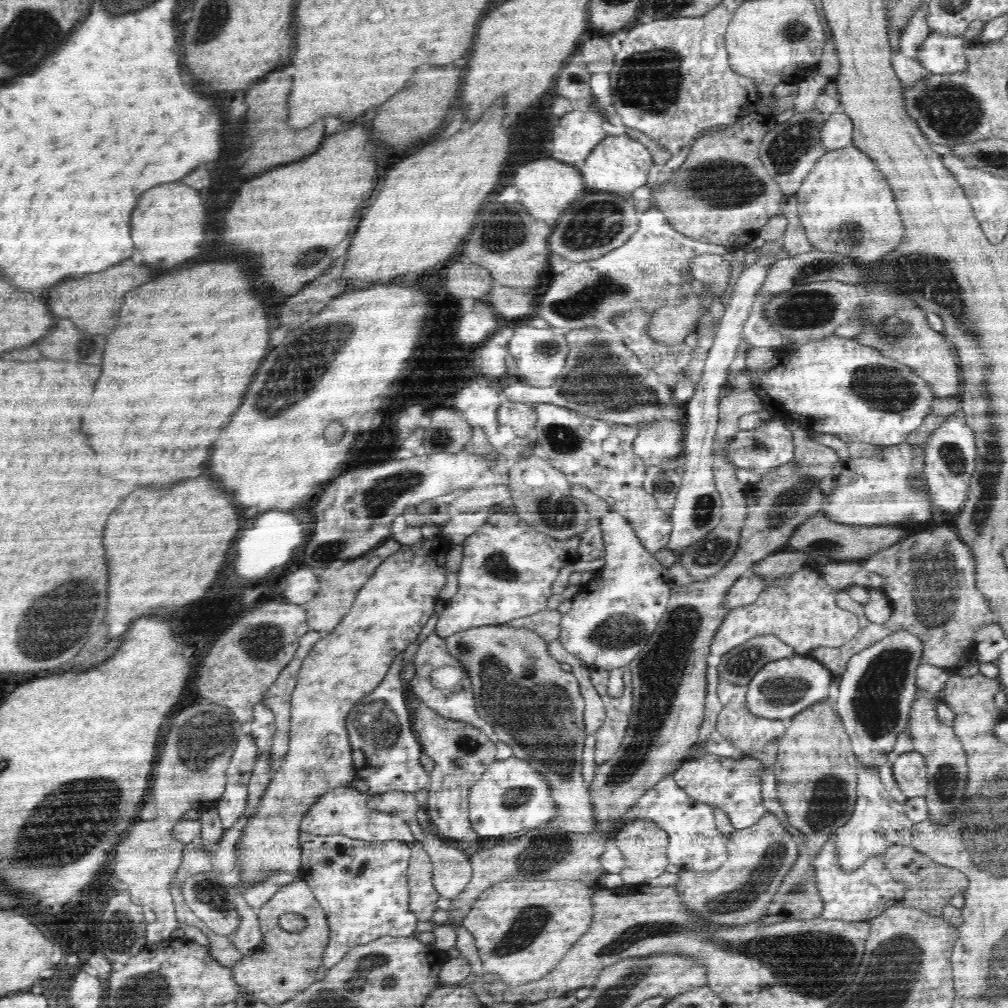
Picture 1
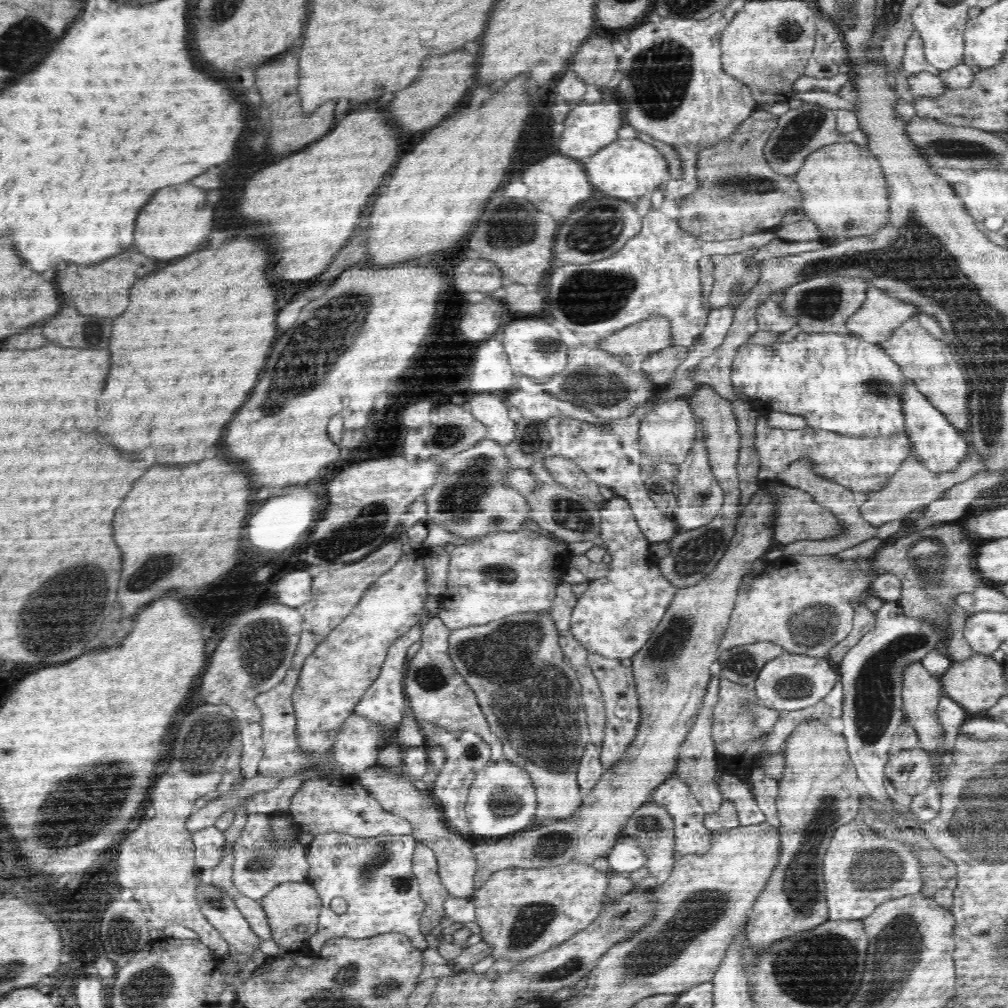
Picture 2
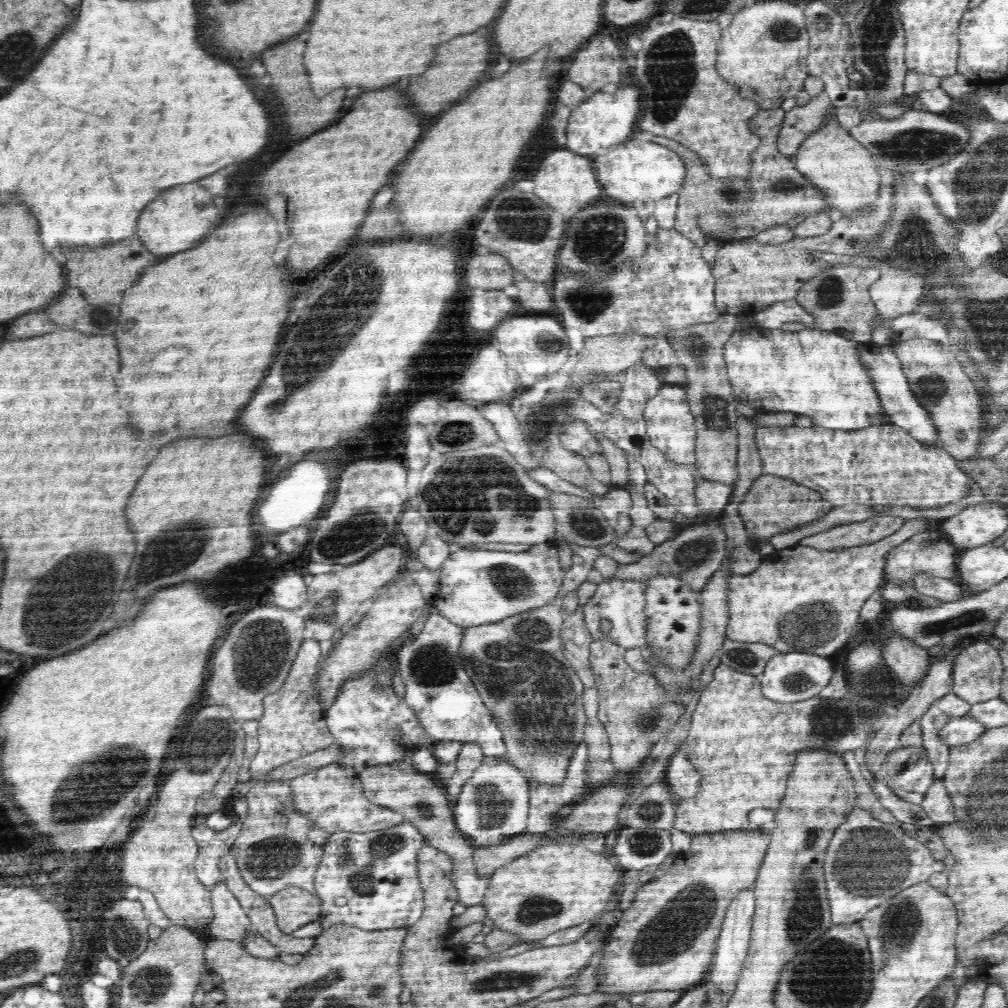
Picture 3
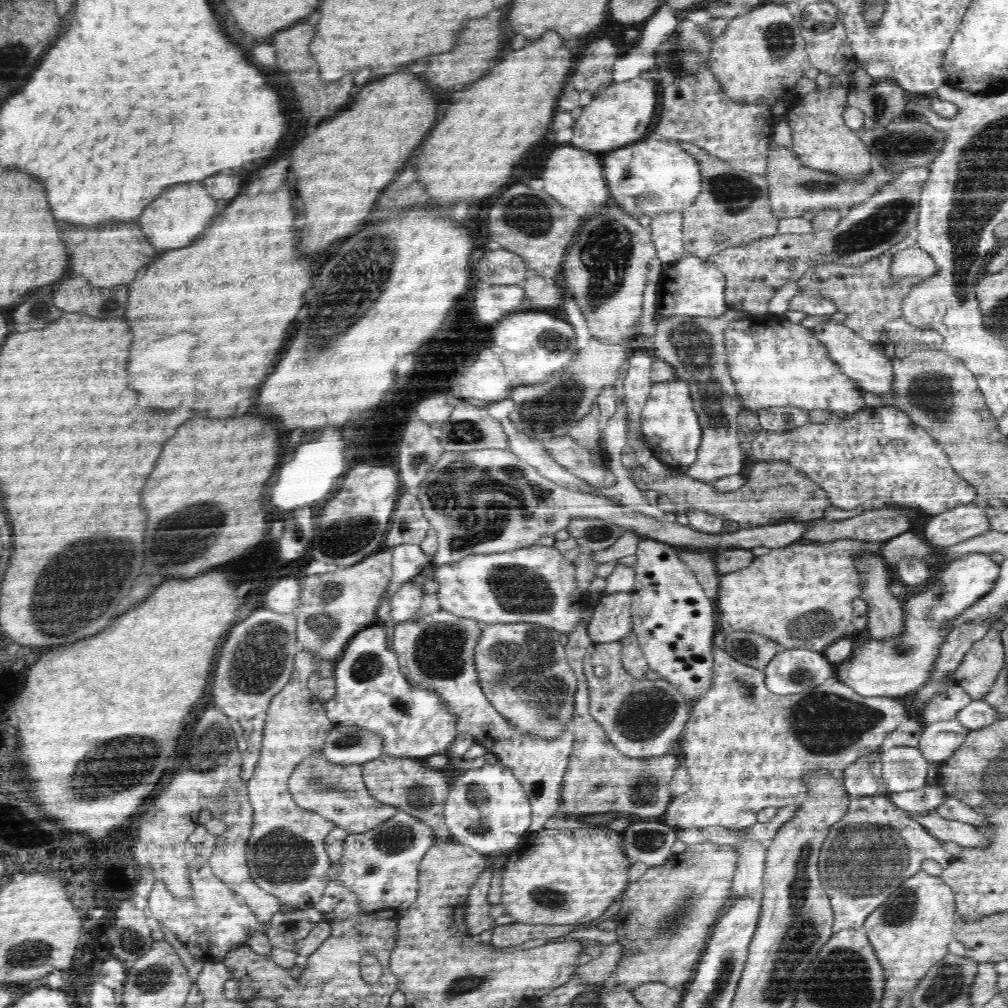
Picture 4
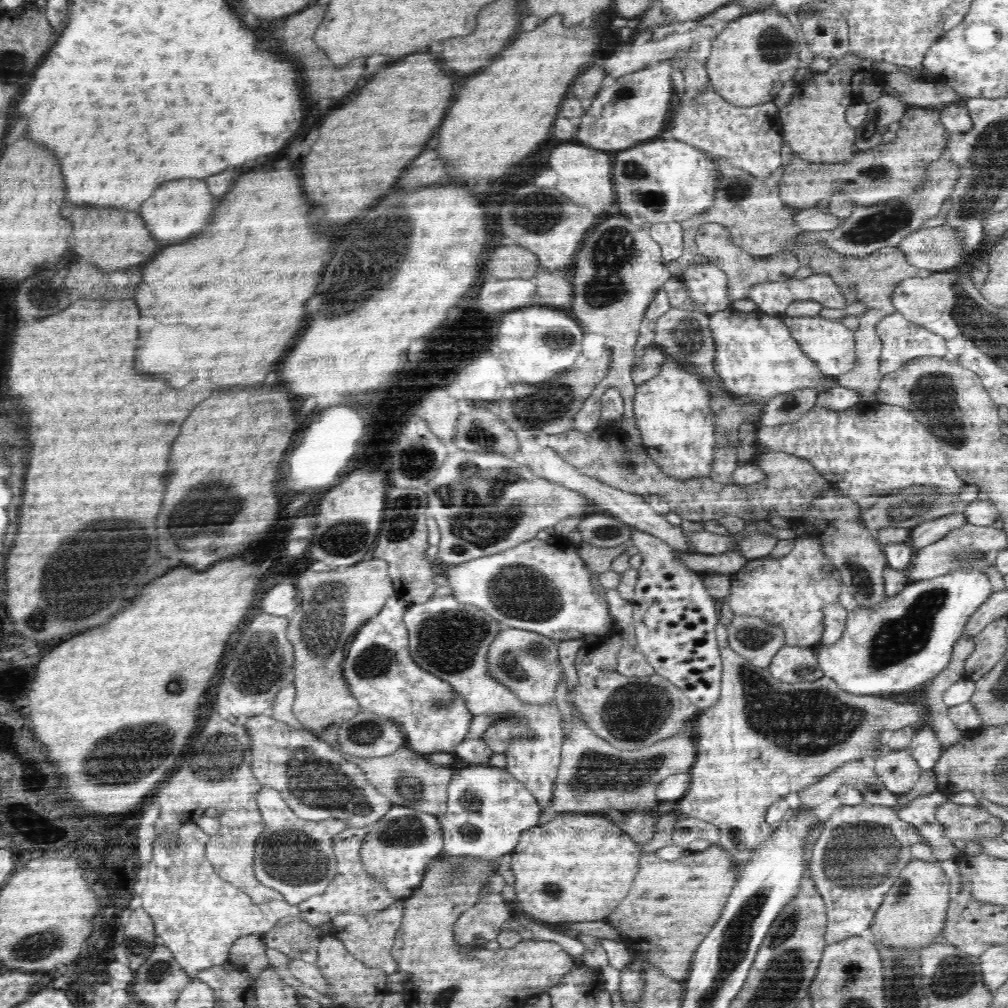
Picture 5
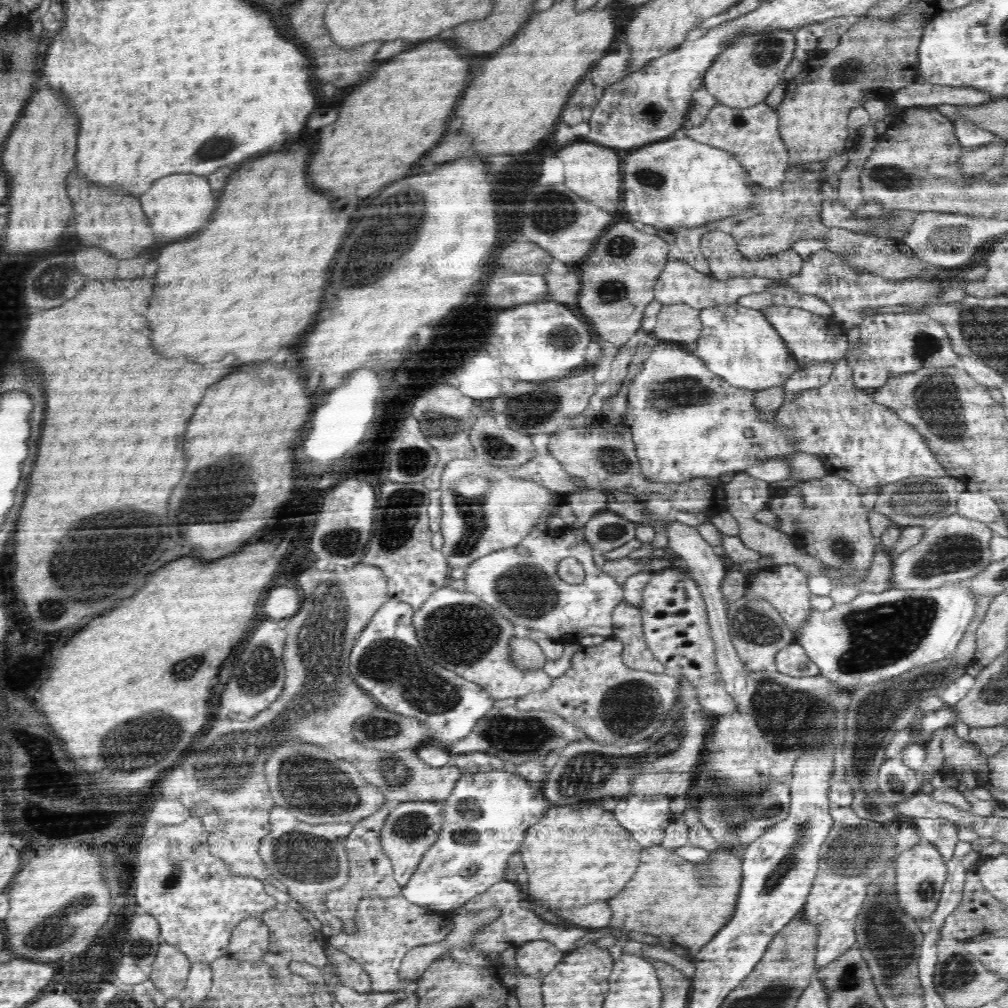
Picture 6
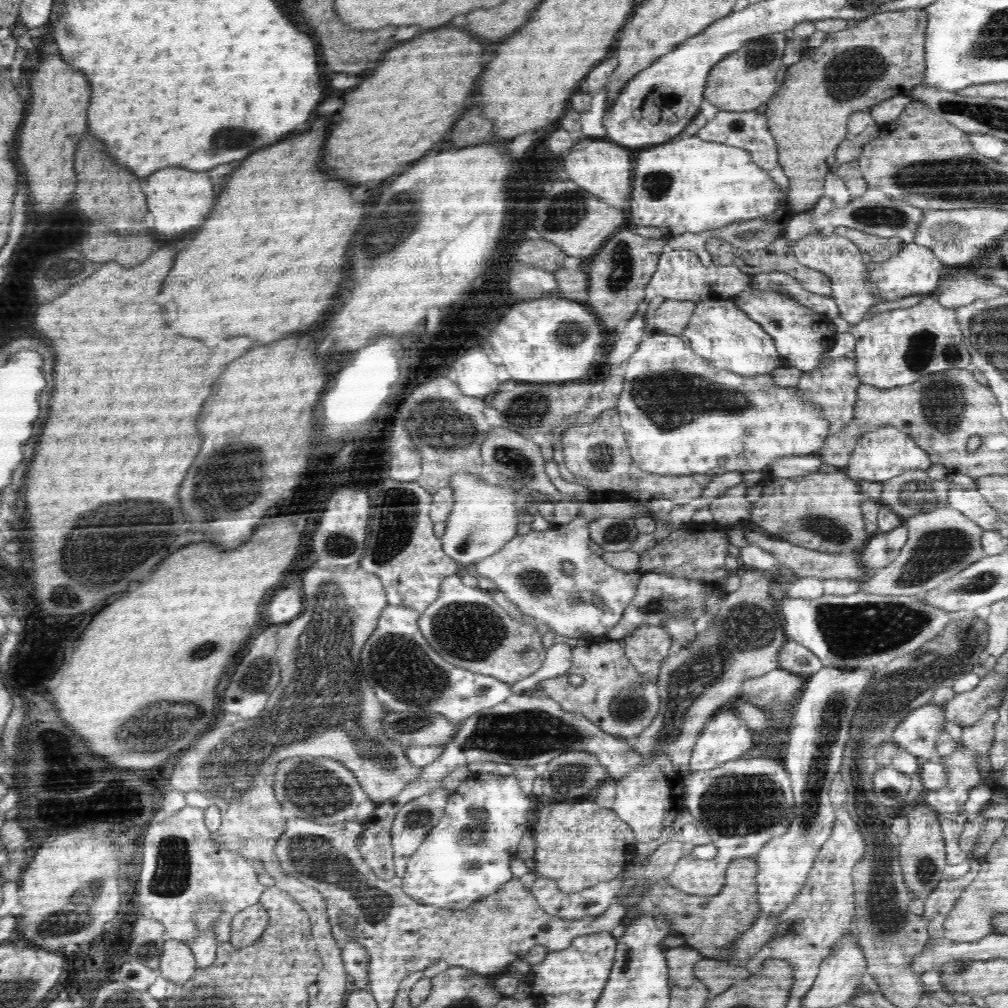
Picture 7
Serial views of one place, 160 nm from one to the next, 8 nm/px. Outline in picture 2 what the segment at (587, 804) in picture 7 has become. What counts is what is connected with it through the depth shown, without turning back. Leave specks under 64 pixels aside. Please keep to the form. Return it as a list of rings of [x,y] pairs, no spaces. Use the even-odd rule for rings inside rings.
[[[563,865],[545,867],[544,869],[508,868],[492,874],[472,896],[476,907],[476,924],[480,926],[482,941],[490,944],[490,956],[495,960],[510,960],[512,964],[520,964],[532,956],[538,956],[553,947],[566,943],[579,934],[600,914],[607,899],[607,890],[611,874],[602,874],[593,866]]]

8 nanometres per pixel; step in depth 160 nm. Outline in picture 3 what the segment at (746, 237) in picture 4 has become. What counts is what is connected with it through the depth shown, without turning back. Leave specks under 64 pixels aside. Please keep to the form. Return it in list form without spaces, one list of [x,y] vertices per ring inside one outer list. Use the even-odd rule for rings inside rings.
[[[652,136],[648,140],[656,142],[656,144],[662,144],[662,146],[668,146],[672,152],[680,154],[680,158],[684,158],[684,164],[686,164],[686,182],[681,186],[682,190],[678,192],[680,198],[677,202],[676,218],[673,228],[700,248],[706,242],[709,242],[709,240],[720,239],[718,236],[709,238],[707,234],[704,234],[704,231],[699,227],[699,223],[697,222],[699,212],[705,211],[706,209],[714,209],[716,211],[724,211],[728,215],[739,215],[742,209],[747,209],[745,206],[749,201],[749,195],[752,194],[752,187],[748,186],[747,179],[732,176],[712,180],[712,178],[708,178],[709,174],[706,174],[706,167],[702,166],[703,162],[701,162],[700,157],[692,151],[688,152],[676,140],[670,140],[670,138],[664,138],[664,136]]]

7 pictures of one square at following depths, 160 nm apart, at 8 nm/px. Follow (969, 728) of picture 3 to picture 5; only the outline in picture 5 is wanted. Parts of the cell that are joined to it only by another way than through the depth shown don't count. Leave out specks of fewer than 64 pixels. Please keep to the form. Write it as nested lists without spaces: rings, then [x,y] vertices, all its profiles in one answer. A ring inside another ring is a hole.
[[[923,725],[914,735],[908,750],[922,770],[933,770],[942,754],[942,743],[932,727]]]

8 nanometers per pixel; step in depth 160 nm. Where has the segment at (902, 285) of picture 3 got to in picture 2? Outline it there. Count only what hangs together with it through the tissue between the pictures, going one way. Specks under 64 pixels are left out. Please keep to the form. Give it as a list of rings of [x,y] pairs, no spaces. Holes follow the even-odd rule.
[[[869,286],[864,304],[848,318],[847,328],[852,335],[859,335],[864,341],[879,345],[916,312],[918,308],[909,302]]]

